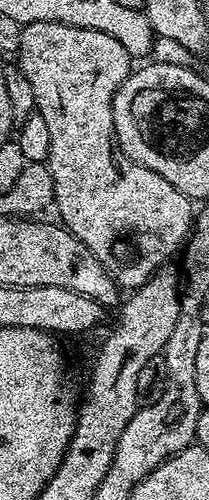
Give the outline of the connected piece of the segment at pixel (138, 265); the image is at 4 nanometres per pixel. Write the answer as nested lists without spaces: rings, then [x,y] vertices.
[[[29,23],[22,26],[19,37],[19,58],[17,64],[19,70],[25,75],[25,79],[29,79],[29,84],[33,87],[33,99],[35,107],[42,119],[45,119],[46,126],[49,129],[49,147],[48,157],[45,164],[52,173],[53,187],[55,188],[54,208],[59,208],[58,220],[72,233],[77,239],[81,239],[81,243],[85,243],[85,247],[89,247],[89,251],[97,259],[97,263],[101,263],[101,267],[105,267],[105,271],[115,280],[115,284],[124,290],[140,289],[146,281],[154,273],[159,272],[168,264],[167,261],[175,252],[180,252],[184,243],[188,240],[189,234],[193,229],[193,205],[192,198],[186,197],[181,191],[177,191],[177,187],[173,187],[173,183],[169,183],[165,179],[161,179],[161,175],[157,175],[157,171],[149,171],[149,167],[138,165],[137,162],[131,161],[121,150],[117,148],[115,140],[115,124],[113,123],[113,99],[117,95],[117,91],[121,87],[121,83],[127,78],[128,73],[133,69],[133,58],[125,51],[125,47],[121,47],[121,43],[117,43],[117,39],[105,35],[101,31],[89,31],[81,27],[69,27],[65,23]]]

